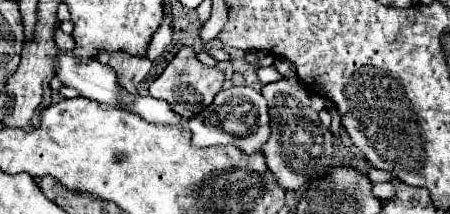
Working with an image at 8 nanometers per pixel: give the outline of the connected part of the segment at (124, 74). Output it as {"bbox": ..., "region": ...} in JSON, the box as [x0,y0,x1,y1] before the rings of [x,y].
{"bbox":[98,51,152,95],"region":[[[102,51],[98,55],[100,63],[106,63],[106,67],[112,67],[118,75],[118,85],[124,91],[130,91],[132,95],[138,95],[138,83],[148,75],[152,63],[148,59],[130,57],[126,53],[106,53]]]}

